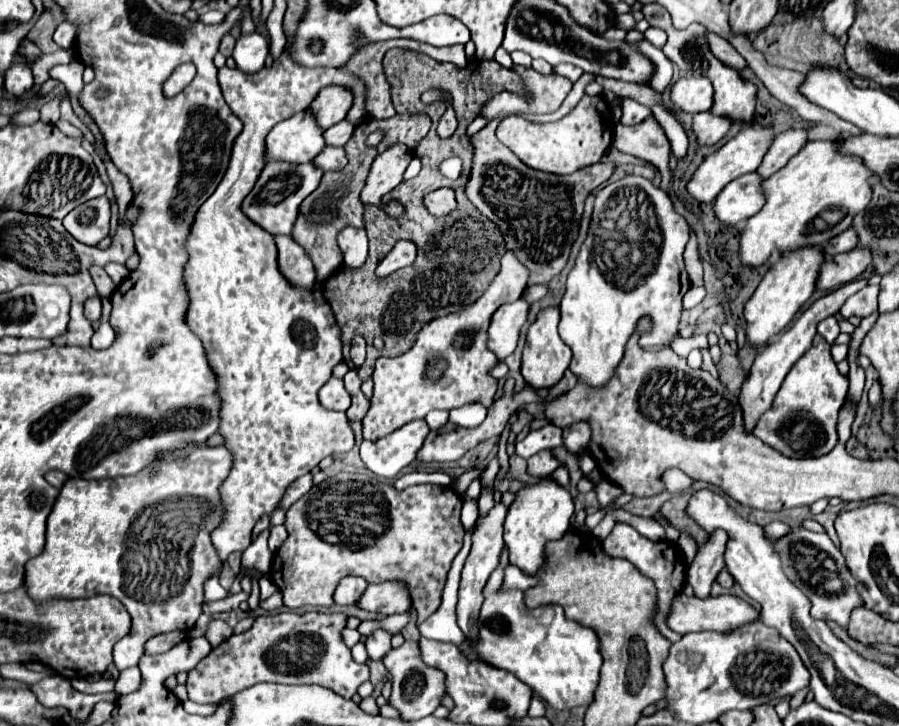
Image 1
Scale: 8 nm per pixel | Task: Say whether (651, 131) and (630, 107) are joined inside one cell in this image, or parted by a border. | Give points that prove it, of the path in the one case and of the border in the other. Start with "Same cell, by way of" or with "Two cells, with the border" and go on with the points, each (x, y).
Two cells, with the border (617, 123), (623, 125), (624, 127), (631, 127), (637, 125), (638, 123), (641, 123), (643, 120), (645, 120), (645, 118), (648, 118), (652, 115)

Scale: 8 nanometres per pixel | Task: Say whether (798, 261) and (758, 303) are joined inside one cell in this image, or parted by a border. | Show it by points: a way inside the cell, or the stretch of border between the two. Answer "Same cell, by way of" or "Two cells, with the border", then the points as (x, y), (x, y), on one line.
Same cell, by way of (782, 286)

